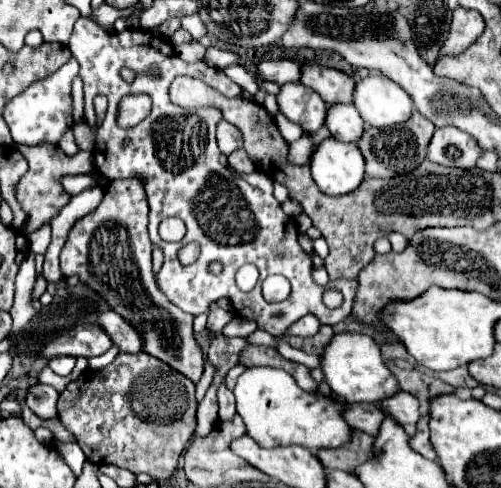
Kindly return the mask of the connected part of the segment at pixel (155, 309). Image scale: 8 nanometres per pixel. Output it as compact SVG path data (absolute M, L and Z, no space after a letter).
M112 181L104 189L102 203L78 219L60 255L62 275L76 275L80 283L98 293L114 313L124 317L144 341L142 351L168 363L172 369L198 381L204 371L204 355L194 339L190 313L184 313L158 291L152 273L152 243L148 239L148 197L142 181Z

